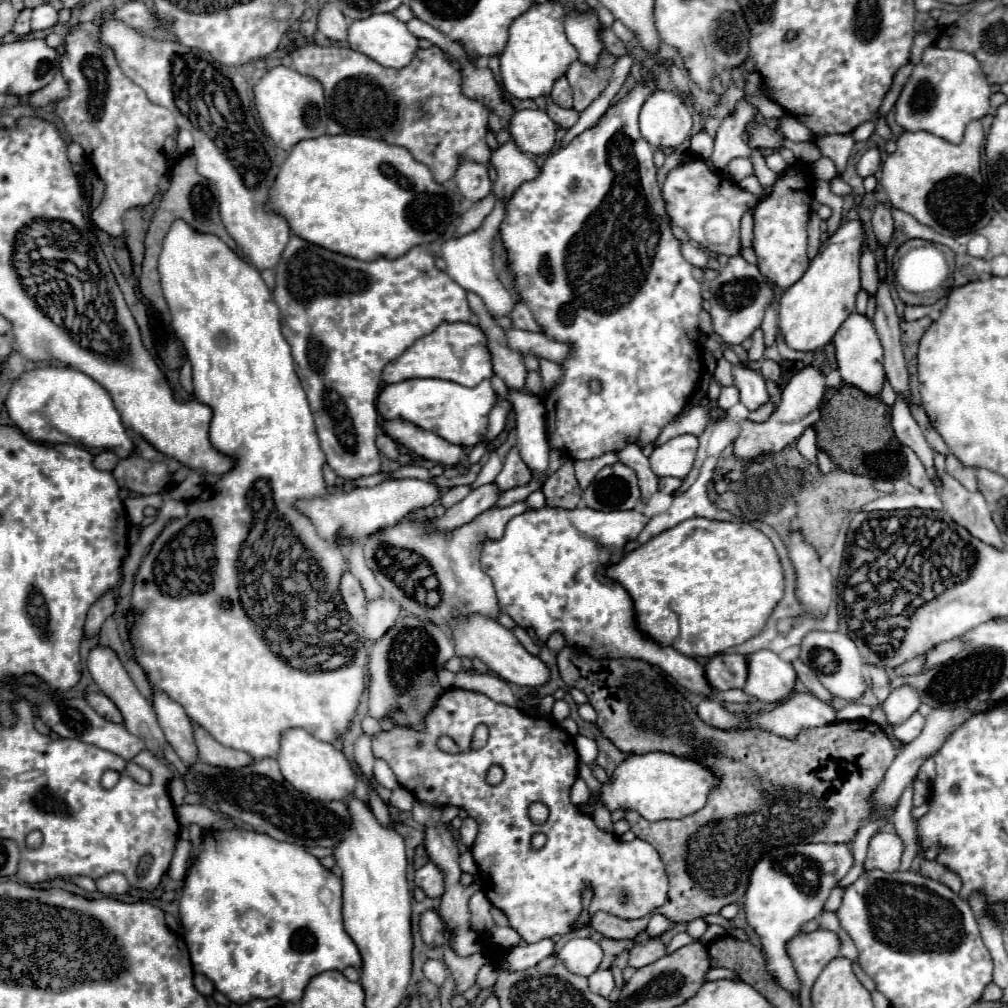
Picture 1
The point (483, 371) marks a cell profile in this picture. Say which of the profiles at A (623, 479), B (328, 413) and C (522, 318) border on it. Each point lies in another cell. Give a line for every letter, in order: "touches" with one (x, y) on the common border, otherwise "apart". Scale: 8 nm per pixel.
A: apart
B: touches (414, 343)
C: apart

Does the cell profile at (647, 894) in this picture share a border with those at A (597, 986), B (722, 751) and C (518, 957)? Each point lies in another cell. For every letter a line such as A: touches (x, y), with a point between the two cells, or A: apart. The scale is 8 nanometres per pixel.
A: apart
B: touches (663, 866)
C: touches (540, 940)

